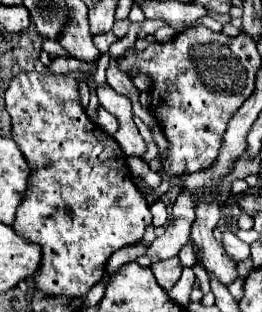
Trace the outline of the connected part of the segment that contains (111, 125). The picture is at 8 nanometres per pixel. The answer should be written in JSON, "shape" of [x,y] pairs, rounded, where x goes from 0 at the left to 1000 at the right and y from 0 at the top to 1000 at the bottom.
{"shape":[[[378,340],[378,353],[370,353],[370,365],[378,365],[378,378],[370,378],[378,410],[385,410],[393,423],[408,423],[408,429],[431,436],[431,423],[454,417],[454,385],[439,385],[439,378],[431,378],[416,359],[401,359],[401,346],[385,346],[385,340]]]}

